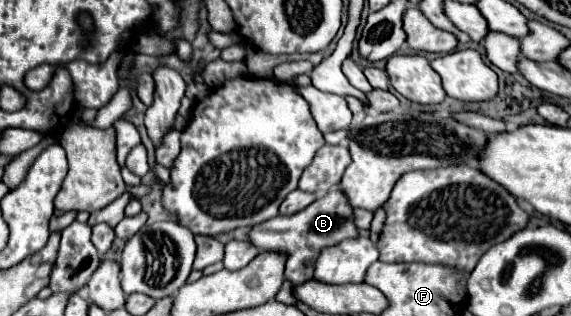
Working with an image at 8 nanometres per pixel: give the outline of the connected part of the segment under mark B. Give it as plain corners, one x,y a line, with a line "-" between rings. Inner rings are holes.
340,189
328,191
322,199
316,199
312,205
294,213
290,217
274,217
264,221
250,231
250,241
264,251
286,251
290,257
286,261
286,279
304,283
314,275
314,263
324,247
338,245
344,239
358,237
358,227
354,223
354,209
350,207
346,195

